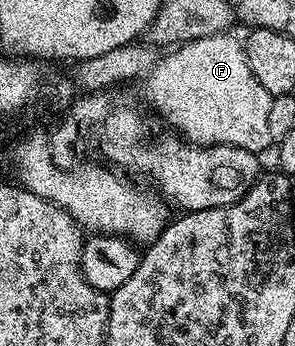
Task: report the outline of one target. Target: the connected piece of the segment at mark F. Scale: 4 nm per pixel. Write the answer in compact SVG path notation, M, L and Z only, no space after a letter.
M234 34L209 36L189 40L187 44L179 44L161 57L158 65L144 78L146 96L155 113L184 140L199 146L212 144L230 144L233 148L243 148L255 154L262 154L272 144L268 134L268 106L272 97L260 82L256 82L256 74L248 70L248 58L241 39Z

